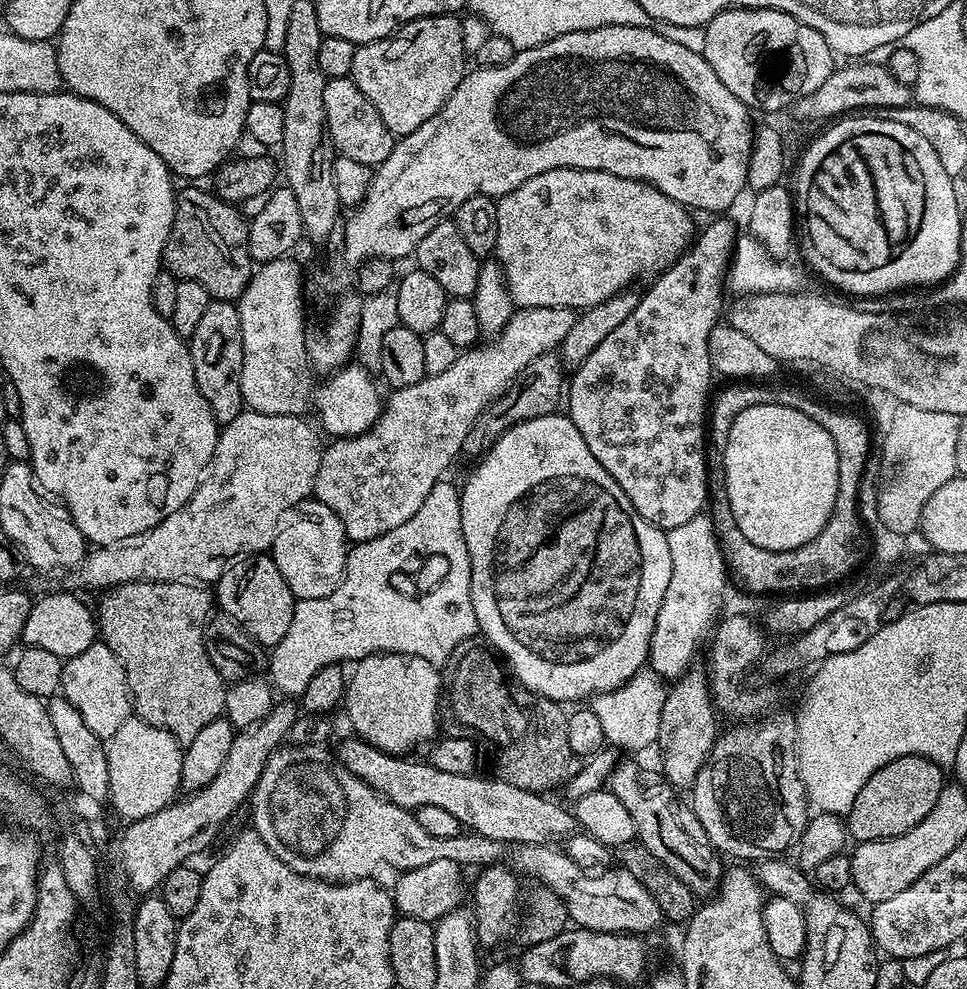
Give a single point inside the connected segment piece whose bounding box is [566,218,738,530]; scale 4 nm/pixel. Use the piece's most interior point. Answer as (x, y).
(641, 400)

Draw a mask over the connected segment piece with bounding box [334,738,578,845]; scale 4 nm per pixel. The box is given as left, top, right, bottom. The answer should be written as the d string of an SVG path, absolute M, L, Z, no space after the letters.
M359 738L344 740L334 748L340 764L358 778L362 778L380 796L385 796L394 806L415 810L422 806L438 806L454 814L458 822L469 833L485 836L491 840L501 840L504 844L552 844L567 841L577 831L575 815L563 808L563 803L555 804L547 800L547 795L527 792L510 782L491 775L446 774L423 759L392 756L378 750Z

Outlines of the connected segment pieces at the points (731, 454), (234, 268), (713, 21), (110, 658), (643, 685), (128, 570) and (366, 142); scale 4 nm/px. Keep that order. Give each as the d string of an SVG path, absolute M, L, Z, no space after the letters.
M750 406L734 418L722 456L724 481L734 522L738 522L738 530L742 530L754 546L762 546L762 550L773 553L794 550L798 546L806 546L806 542L814 539L822 526L826 526L838 494L838 450L834 450L834 438L830 438L830 434L826 434L814 418L806 418L806 414L790 406Z
M184 186L176 193L174 222L168 241L162 253L162 264L177 280L193 280L206 286L212 300L236 302L254 273L254 261L248 249L249 221L242 215L239 207L219 200L211 191L203 192L200 186Z
M727 8L710 18L703 30L705 62L722 78L722 86L752 110L785 111L798 98L818 90L834 70L834 53L826 38L773 8Z
M103 642L86 646L82 654L74 654L64 660L60 692L68 699L70 706L82 714L82 722L94 730L101 742L107 742L114 734L118 734L118 726L133 715L132 701L128 695L128 679L124 673L122 662Z
M648 666L636 672L622 687L593 697L590 706L601 721L605 741L625 751L642 750L650 744L655 745L667 693L665 679Z
M249 410L241 412L234 422L219 429L212 462L186 506L174 510L170 518L158 522L158 526L142 534L122 538L122 542L93 547L75 569L77 584L107 590L131 580L187 580L208 586L226 574L234 562L247 556L267 553L291 508L314 493L314 482L318 478L318 466L322 462L324 448L320 444L321 433L315 428L316 433L306 420L303 415L279 416Z
M343 76L329 80L326 94L322 94L322 99L326 101L326 122L332 147L339 155L354 158L354 162L375 166L392 153L394 143L392 132L386 130L386 122L382 122L370 98L366 98L366 94L358 90L358 86L351 78Z

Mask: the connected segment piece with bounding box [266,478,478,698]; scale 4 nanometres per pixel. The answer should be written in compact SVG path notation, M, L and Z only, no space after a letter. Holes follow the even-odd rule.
M441 478L426 494L426 502L418 506L418 514L402 522L390 534L382 534L361 544L353 543L345 558L345 575L337 589L324 598L310 601L297 600L294 618L286 630L286 638L270 649L266 660L267 675L277 693L288 698L298 698L306 690L306 682L331 664L343 665L344 660L364 660L373 652L397 652L414 654L426 658L426 662L437 666L448 663L454 646L467 644L477 635L476 615L472 601L472 571L466 542L462 534L462 510L460 509L460 488L452 485L448 478ZM430 558L448 558L452 564L452 584L442 588L420 588L420 572Z

